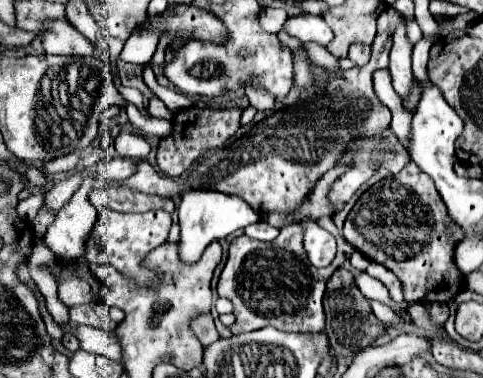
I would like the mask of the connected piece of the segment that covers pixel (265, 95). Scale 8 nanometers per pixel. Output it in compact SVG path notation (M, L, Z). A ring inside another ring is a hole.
M245 86L245 94L251 102L251 106L255 106L261 112L271 112L275 106L275 100L269 92L265 92L263 88L253 88L253 86Z

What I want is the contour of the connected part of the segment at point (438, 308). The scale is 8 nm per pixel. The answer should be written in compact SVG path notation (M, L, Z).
M425 304L425 310L427 310L429 318L431 318L435 324L439 324L439 326L443 326L445 320L447 320L447 316L449 316L447 304Z

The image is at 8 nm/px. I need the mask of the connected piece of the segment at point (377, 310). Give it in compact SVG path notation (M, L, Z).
M371 300L371 308L373 308L373 314L383 322L383 324L387 324L387 326L397 326L397 324L401 324L401 322L405 322L405 318L403 316L399 316L399 314L395 314L389 306L385 306L385 304L381 304L381 302L377 302L377 300Z

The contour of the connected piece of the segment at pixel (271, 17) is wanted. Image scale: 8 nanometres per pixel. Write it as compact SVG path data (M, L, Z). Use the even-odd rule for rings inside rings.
M265 8L261 14L259 14L259 23L261 28L265 32L271 32L271 34L277 34L283 24L288 19L288 13L282 8L272 10L272 8Z

